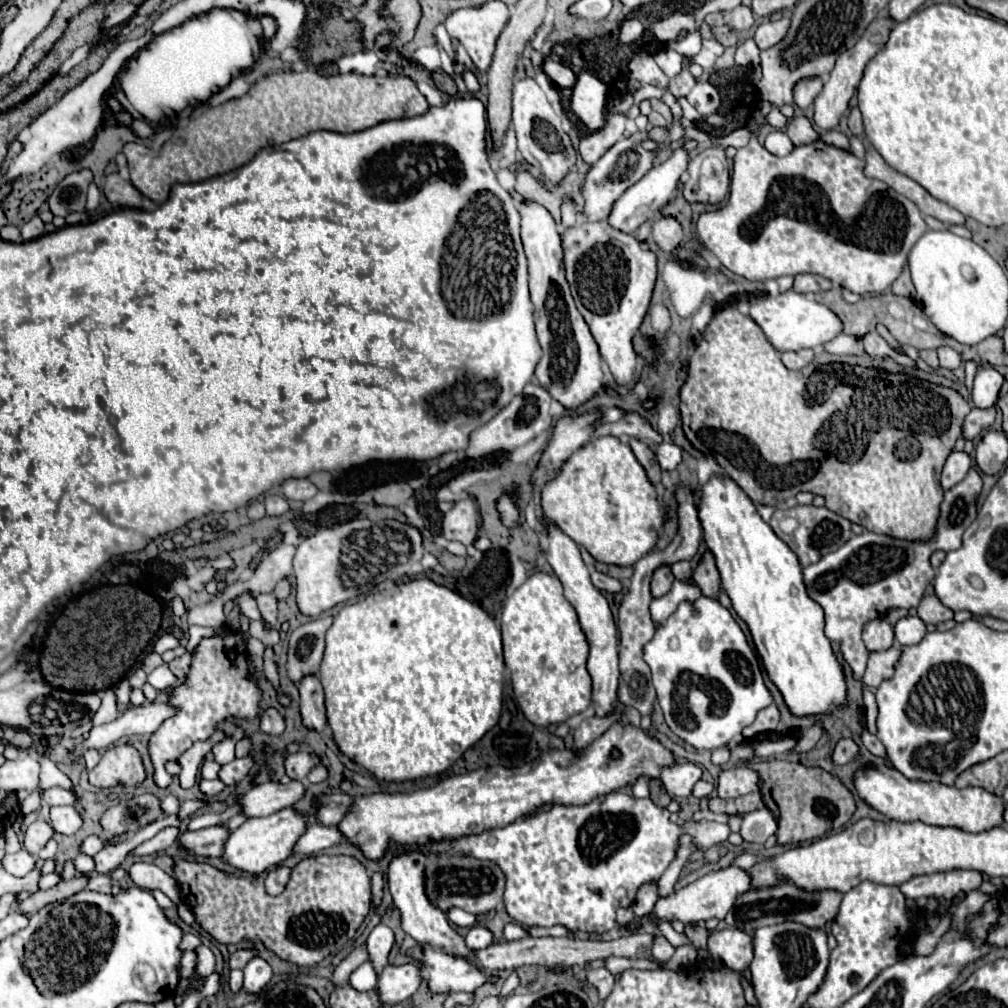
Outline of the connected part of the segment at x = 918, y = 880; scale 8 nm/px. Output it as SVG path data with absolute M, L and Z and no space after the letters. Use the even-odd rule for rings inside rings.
M951 870L951 872L937 872L927 876L915 876L899 886L905 898L917 900L921 896L937 896L937 898L953 898L959 892L977 890L983 882L981 872L975 870Z

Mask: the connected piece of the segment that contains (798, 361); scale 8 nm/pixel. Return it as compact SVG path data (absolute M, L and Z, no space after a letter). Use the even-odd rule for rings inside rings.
M795 350L795 352L781 352L781 362L791 368L791 370L799 370L805 364L809 364L813 360L813 350Z

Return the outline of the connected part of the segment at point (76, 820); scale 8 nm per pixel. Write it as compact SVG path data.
M51 806L49 816L55 832L73 836L81 828L81 816L73 806Z

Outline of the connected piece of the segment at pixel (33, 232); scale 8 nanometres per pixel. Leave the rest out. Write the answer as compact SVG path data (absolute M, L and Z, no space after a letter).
M35 216L35 218L29 220L27 224L23 224L23 226L21 226L21 236L23 236L23 240L27 242L27 240L35 240L35 238L43 236L43 234L45 234L43 226L45 226L45 224L41 222L39 216Z

